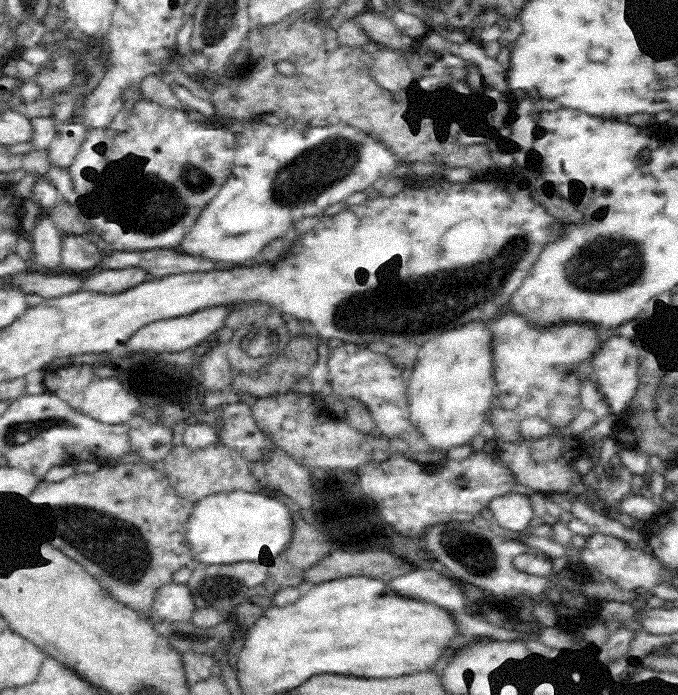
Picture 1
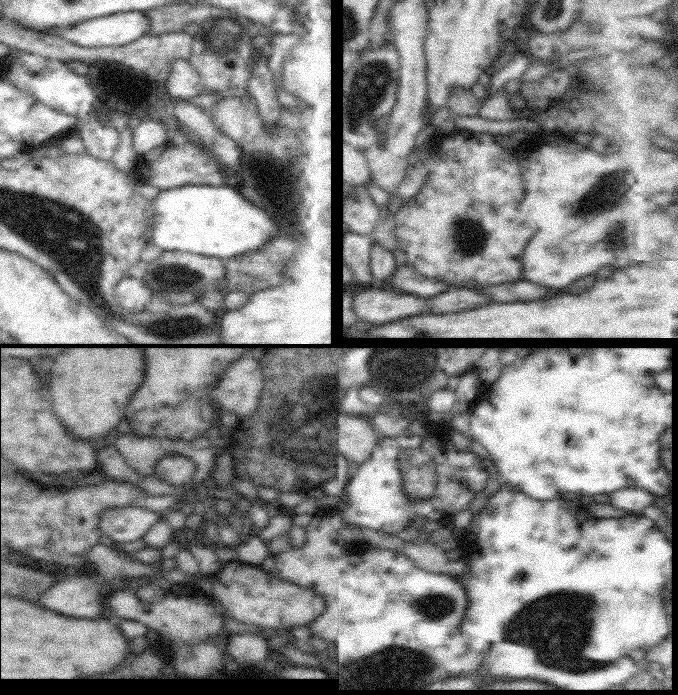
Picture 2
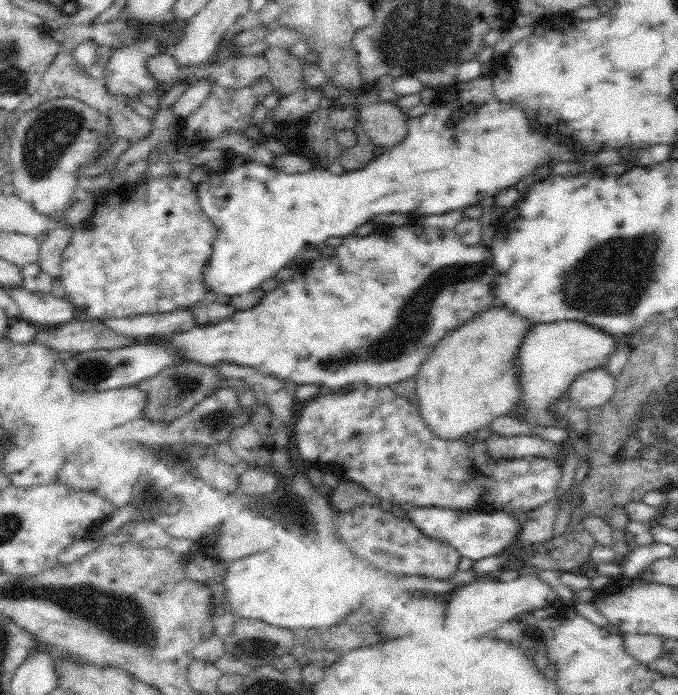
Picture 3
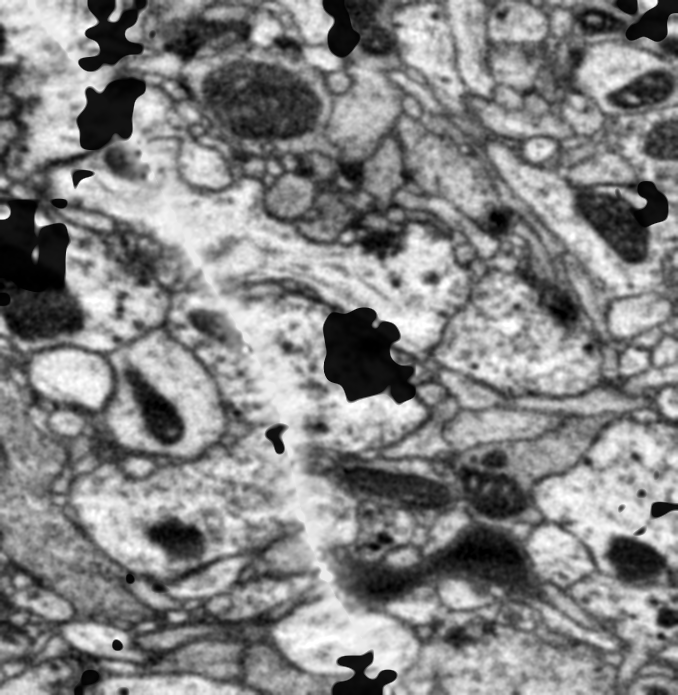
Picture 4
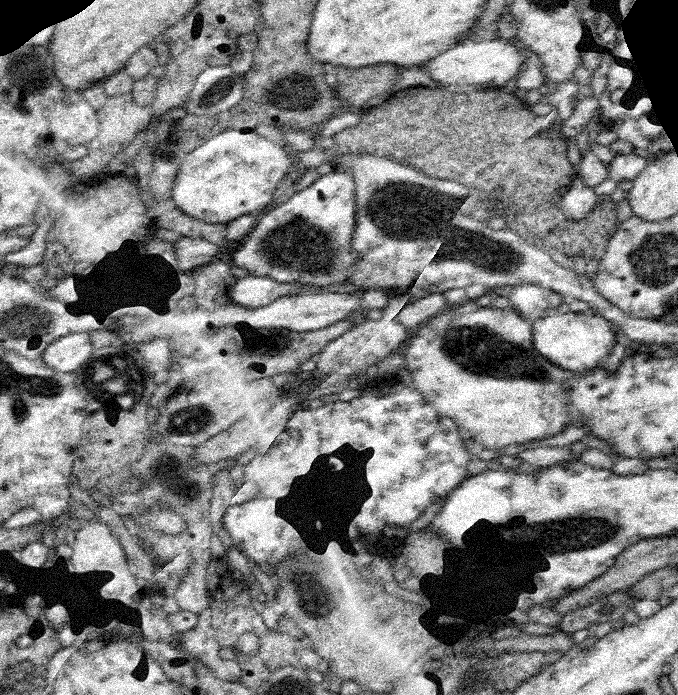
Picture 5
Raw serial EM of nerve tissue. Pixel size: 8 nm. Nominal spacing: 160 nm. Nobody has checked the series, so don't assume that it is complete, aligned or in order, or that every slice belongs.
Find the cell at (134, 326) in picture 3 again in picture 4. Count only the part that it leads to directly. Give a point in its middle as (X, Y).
(476, 396)

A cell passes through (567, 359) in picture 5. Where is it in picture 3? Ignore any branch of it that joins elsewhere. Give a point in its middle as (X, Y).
(555, 353)

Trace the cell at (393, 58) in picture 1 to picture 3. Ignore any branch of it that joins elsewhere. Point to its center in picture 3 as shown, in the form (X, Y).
(385, 124)

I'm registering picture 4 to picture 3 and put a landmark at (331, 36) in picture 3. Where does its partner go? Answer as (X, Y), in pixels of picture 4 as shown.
(348, 106)

